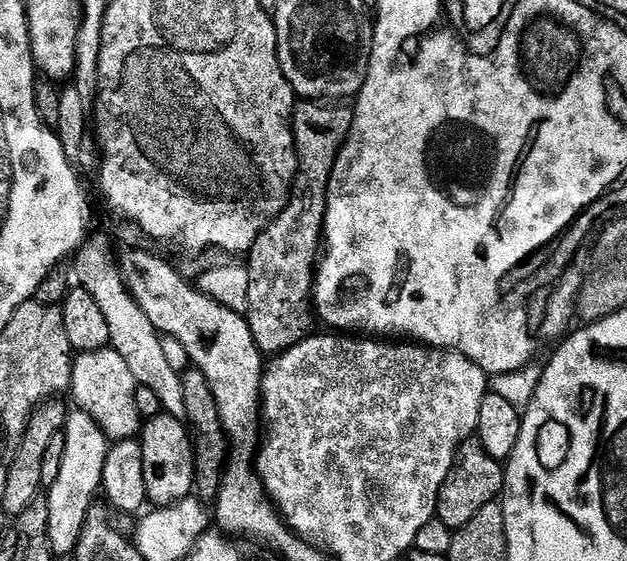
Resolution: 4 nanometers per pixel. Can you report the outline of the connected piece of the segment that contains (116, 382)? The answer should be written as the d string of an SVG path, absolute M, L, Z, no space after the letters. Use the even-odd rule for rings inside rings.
M107 346L98 352L84 352L73 357L72 378L70 379L69 395L74 395L77 411L90 416L98 425L99 431L105 434L107 441L135 439L141 433L144 423L139 416L135 404L135 390L140 382L128 370L124 362L114 349Z

